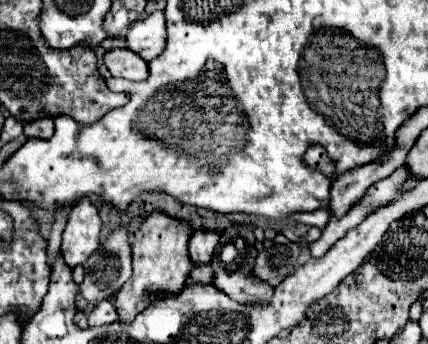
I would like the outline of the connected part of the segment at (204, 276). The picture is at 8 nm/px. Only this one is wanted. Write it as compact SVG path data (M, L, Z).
M210 265L194 267L194 269L192 269L192 277L194 277L194 281L198 281L198 283L212 283L212 271L210 271Z

